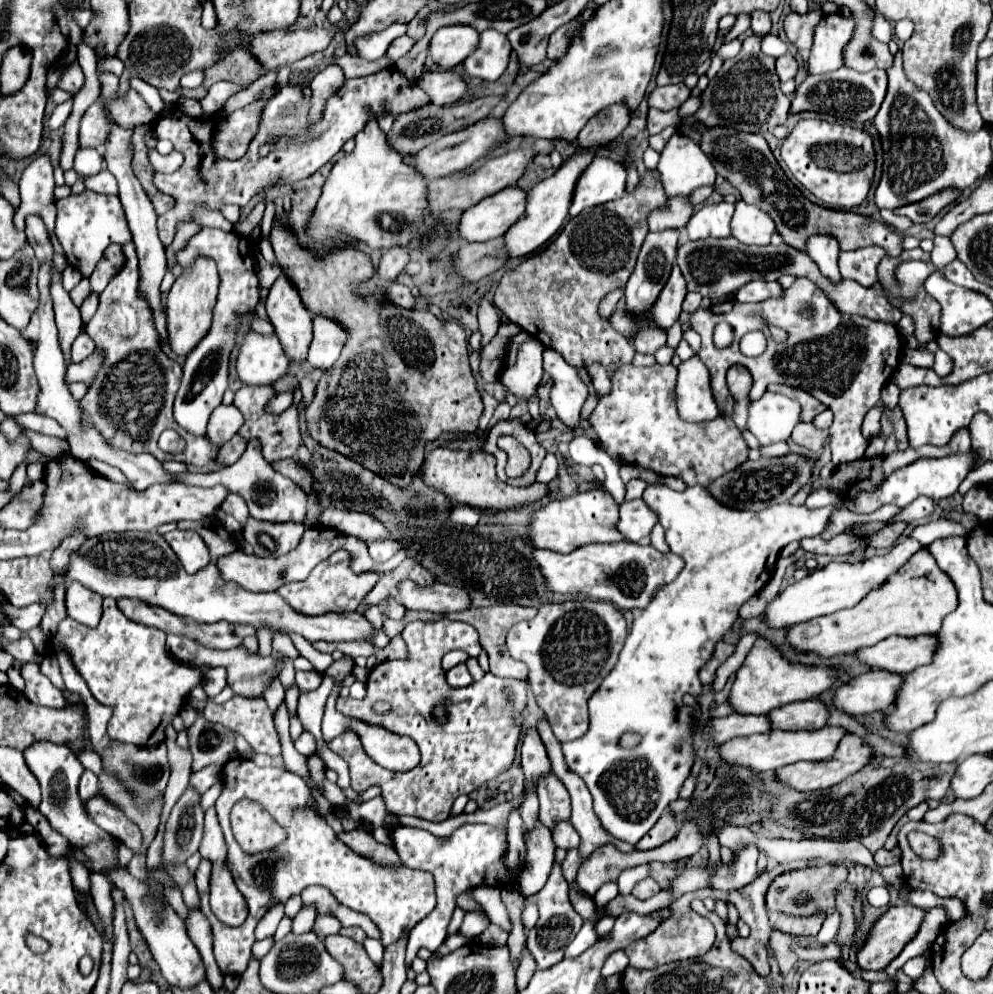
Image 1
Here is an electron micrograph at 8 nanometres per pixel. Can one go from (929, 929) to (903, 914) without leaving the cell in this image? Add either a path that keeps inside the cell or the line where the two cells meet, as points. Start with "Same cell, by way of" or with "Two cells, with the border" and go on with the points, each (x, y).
Two cells, with the border (884, 971), (899, 956), (903, 948), (917, 935), (926, 913)

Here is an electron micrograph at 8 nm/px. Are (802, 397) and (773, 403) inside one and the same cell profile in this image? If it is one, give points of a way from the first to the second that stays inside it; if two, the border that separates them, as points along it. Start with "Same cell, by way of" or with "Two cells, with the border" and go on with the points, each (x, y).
Two cells, with the border (766, 391), (784, 394), (785, 396), (788, 396), (789, 398), (796, 400), (801, 405), (800, 423)

